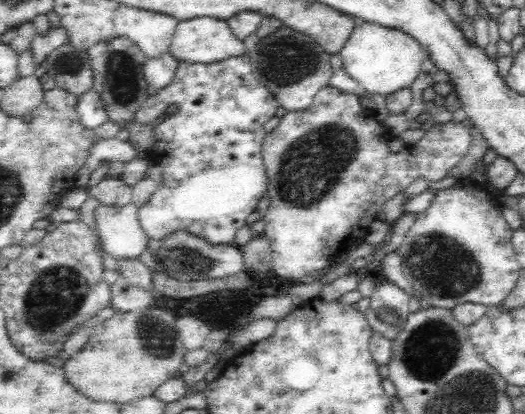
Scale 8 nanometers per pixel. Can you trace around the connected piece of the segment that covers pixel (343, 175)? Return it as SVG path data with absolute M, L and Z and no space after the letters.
M330 84L324 85L313 96L307 109L285 113L277 127L265 136L262 154L267 170L270 205L263 217L263 236L271 248L272 269L281 278L298 281L313 271L327 268L340 252L351 248L365 236L368 225L378 219L377 214L383 204L400 191L405 191L418 177L425 177L429 182L447 177L448 172L469 151L469 128L452 119L445 123L430 121L421 139L394 153L389 150L391 133L375 119L374 109L365 109L361 105L359 97L360 92L345 93Z

